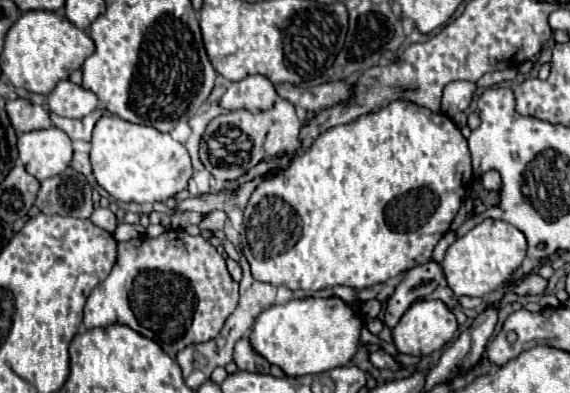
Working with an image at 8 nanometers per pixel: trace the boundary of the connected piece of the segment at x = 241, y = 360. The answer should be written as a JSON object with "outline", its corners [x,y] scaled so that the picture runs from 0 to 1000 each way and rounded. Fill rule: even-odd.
{"outline":[[[425,858],[425,863],[414,873],[414,883],[411,883],[411,924],[418,929],[421,944],[474,949],[474,924],[470,924],[460,903],[446,898],[435,858]]]}

